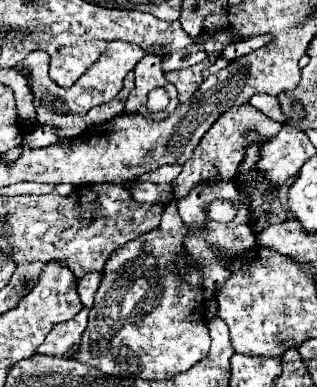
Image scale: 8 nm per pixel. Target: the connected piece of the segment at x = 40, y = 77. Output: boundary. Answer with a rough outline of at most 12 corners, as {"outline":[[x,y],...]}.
{"outline":[[110,42],[70,88],[48,76],[48,54],[30,52],[36,120],[60,140],[80,136],[90,108],[110,102],[146,56]]}

